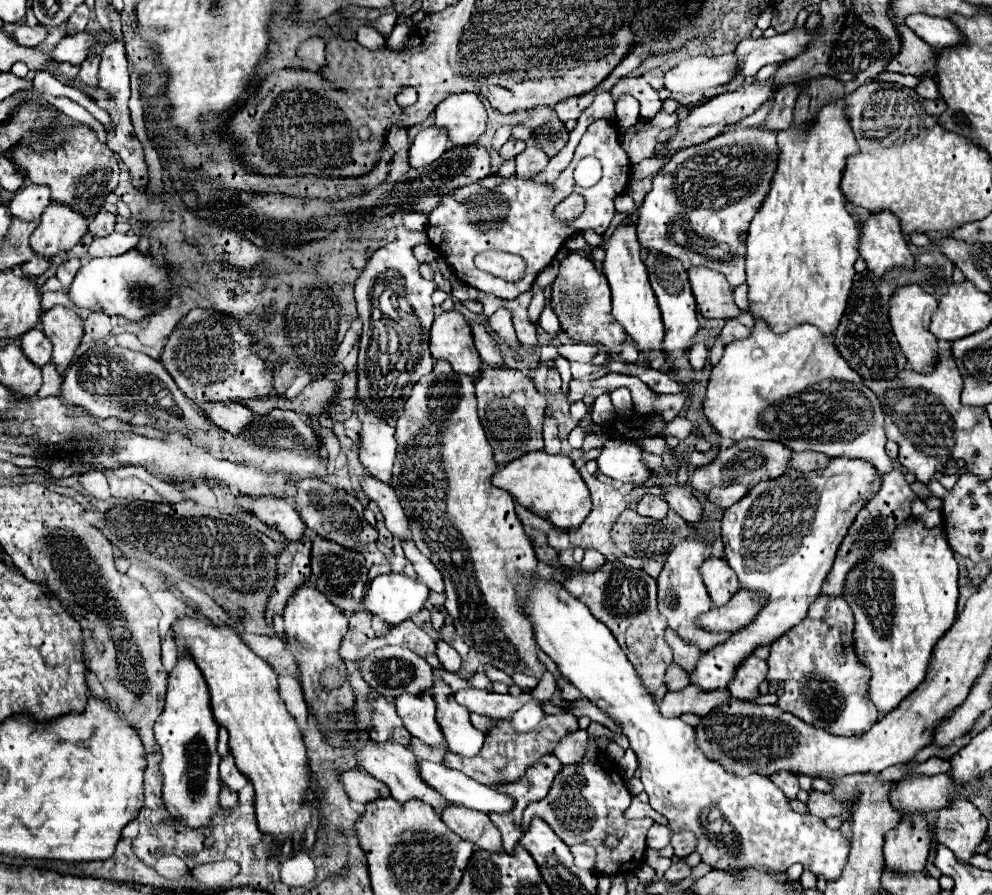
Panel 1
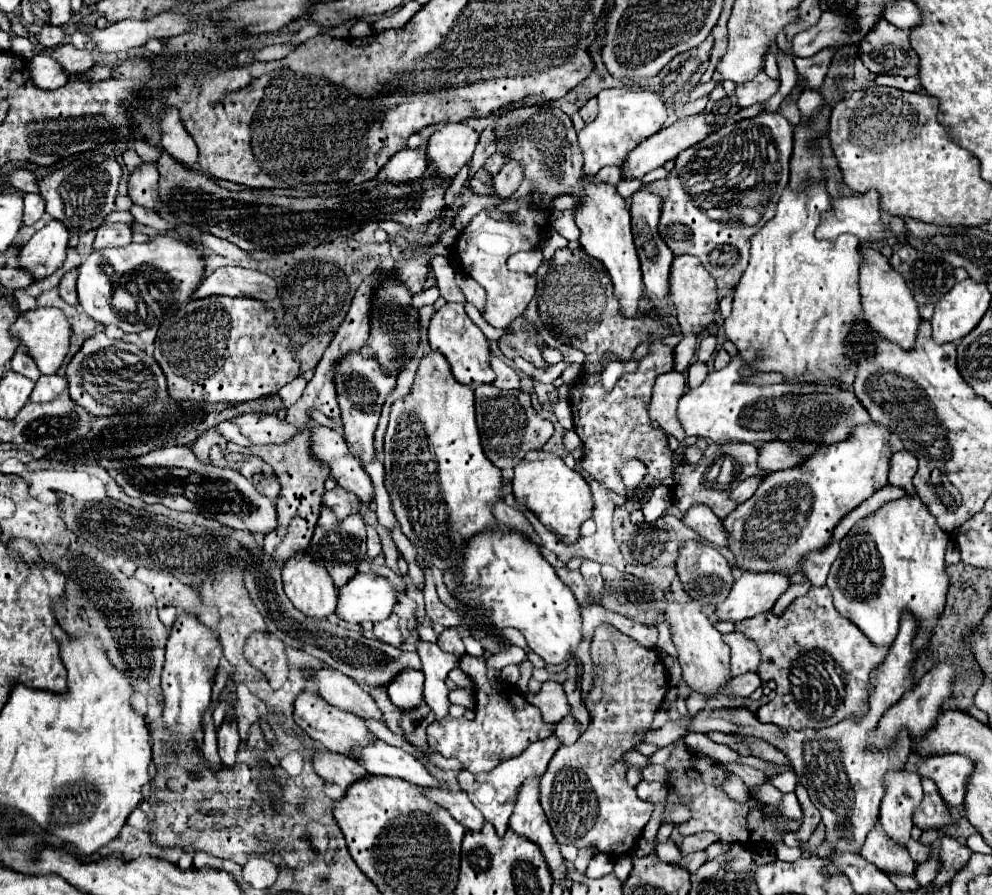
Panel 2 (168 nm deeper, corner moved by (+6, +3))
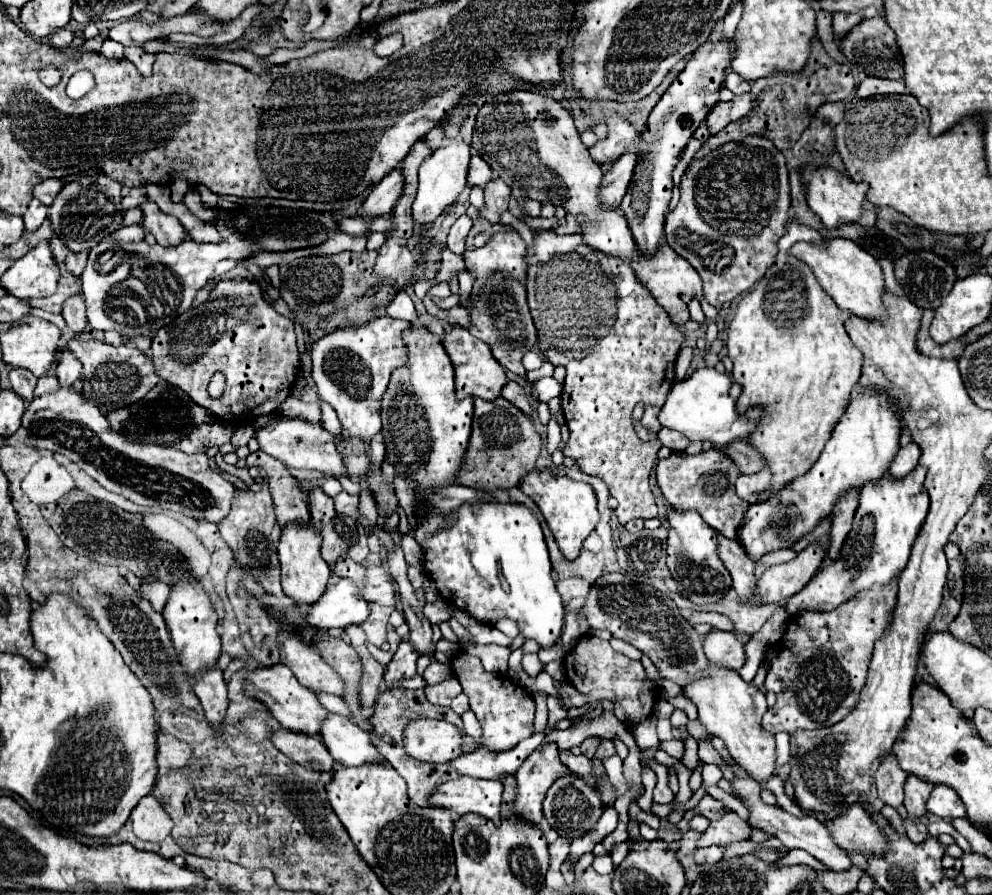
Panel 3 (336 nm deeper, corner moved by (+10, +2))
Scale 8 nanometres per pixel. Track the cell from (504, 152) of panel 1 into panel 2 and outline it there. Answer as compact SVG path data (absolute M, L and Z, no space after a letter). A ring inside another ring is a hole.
M496 151L494 155L490 155L488 159L486 159L486 171L490 173L490 175L496 175L500 169L502 169L502 165L506 163L506 157L504 157L504 153L500 153L500 151Z

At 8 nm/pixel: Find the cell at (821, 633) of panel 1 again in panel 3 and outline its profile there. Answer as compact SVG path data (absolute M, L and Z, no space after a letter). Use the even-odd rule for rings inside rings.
M896 582L886 586L884 590L868 590L868 594L860 594L860 598L852 598L852 602L844 602L830 612L802 612L788 622L788 632L784 644L778 644L778 654L770 662L768 676L766 676L766 690L776 692L776 704L766 710L762 728L776 734L792 730L816 730L834 726L836 722L844 720L852 706L856 706L860 690L866 682L868 662L872 658L874 642L882 636L884 628L890 622L892 608L896 604Z

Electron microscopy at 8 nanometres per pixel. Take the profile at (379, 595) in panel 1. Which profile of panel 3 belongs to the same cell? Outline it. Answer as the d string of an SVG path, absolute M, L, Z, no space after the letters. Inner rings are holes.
M340 578L328 584L326 594L320 596L320 602L314 602L308 610L308 622L320 626L320 630L346 628L350 624L360 624L368 618L368 602L358 594L358 588Z

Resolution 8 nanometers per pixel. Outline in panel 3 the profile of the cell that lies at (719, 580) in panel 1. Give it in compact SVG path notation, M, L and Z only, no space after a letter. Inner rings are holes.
M668 510L668 542L666 542L666 564L672 578L678 584L678 592L694 604L718 602L726 596L732 586L726 566L716 554L716 530L712 530L696 510Z

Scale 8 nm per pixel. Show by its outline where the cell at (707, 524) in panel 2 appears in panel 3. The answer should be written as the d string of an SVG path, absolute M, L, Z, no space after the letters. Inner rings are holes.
M718 534L718 540L720 540L718 552L720 552L724 566L728 568L730 576L732 576L732 588L736 590L738 600L742 604L748 604L748 598L752 596L752 586L756 584L756 578L754 578L756 562L748 558L748 554L740 542L728 540L722 534Z

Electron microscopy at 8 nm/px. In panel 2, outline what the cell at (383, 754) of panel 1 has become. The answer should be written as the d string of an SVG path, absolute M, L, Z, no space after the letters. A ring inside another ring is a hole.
M304 691L296 697L296 703L294 703L294 721L314 739L320 743L320 747L328 749L328 751L334 751L334 753L342 753L346 757L352 757L352 759L358 759L360 755L360 749L364 749L364 745L372 743L372 741L378 741L374 733L368 731L368 727L364 725L364 719L352 715L352 713L346 713L346 711L340 711L332 705L328 705L320 695L314 695L310 691Z

